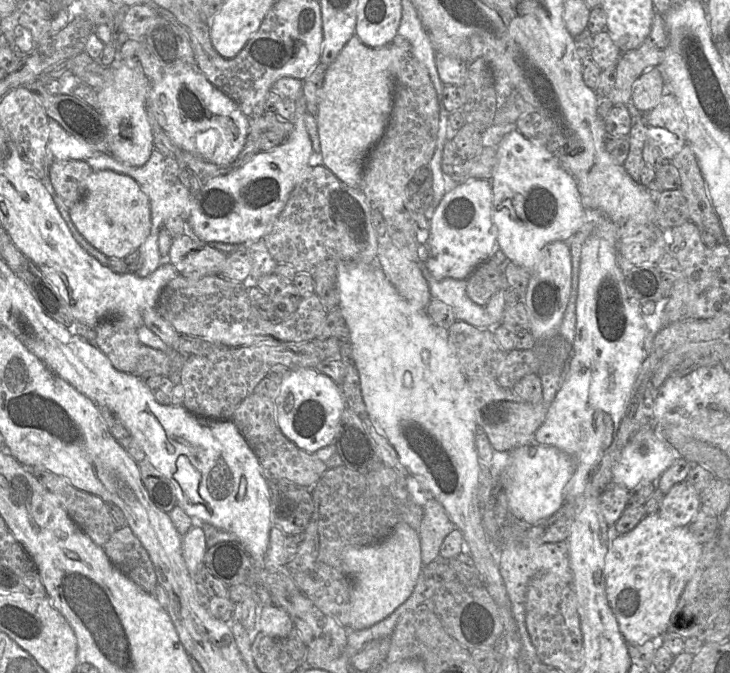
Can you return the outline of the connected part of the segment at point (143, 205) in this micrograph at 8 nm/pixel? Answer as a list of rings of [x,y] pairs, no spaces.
[[[110,170],[90,174],[83,197],[69,208],[69,213],[79,233],[108,258],[124,259],[139,250],[151,232],[148,196],[133,178]]]

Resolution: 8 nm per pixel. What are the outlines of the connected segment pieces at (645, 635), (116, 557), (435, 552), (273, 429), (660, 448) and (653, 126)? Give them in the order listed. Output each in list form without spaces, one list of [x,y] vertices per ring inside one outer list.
[[[659,513],[646,515],[633,530],[631,530],[627,534],[622,534],[618,536],[609,545],[608,552],[605,556],[604,567],[606,596],[608,603],[617,620],[619,630],[627,644],[643,644],[646,641],[657,640],[660,639],[660,637],[666,632],[669,619],[678,604],[678,601],[680,599],[681,594],[683,593],[685,586],[697,570],[702,553],[703,545],[692,534],[692,532],[688,530],[687,527],[674,526],[667,520],[665,520],[663,517],[661,517]]]
[[[117,528],[104,544],[110,561],[142,590],[151,594],[158,585],[150,556],[131,528]]]
[[[436,500],[428,501],[420,525],[419,538],[423,566],[439,558],[439,550],[445,537],[455,529],[442,505]]]
[[[255,393],[246,397],[239,404],[231,420],[258,458],[266,479],[286,479],[300,487],[312,488],[326,472],[326,461],[336,452],[334,443],[317,450],[315,453],[308,453],[298,448],[279,429],[276,422],[274,401]]]
[[[640,430],[628,442],[613,468],[612,481],[631,490],[643,483],[656,482],[680,455],[668,442],[659,439],[654,430]]]
[[[664,92],[659,103],[646,115],[648,139],[659,149],[666,160],[671,161],[686,144],[687,125],[679,102],[671,93]]]

